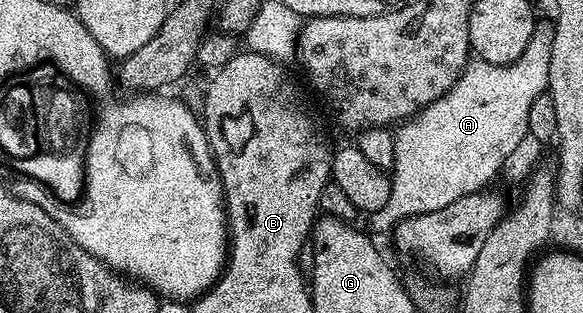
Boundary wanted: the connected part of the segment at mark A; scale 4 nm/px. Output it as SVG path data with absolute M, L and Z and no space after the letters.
M541 22L526 45L526 53L518 61L507 65L490 65L486 61L473 58L458 81L444 96L430 105L426 105L410 119L404 120L394 131L394 165L390 172L392 192L390 201L382 209L371 212L371 230L391 232L396 224L409 215L429 215L446 205L454 205L462 197L483 191L492 178L504 170L506 157L518 146L518 141L528 134L530 105L534 97L545 94L548 90L550 73L550 45L554 42L551 22Z

